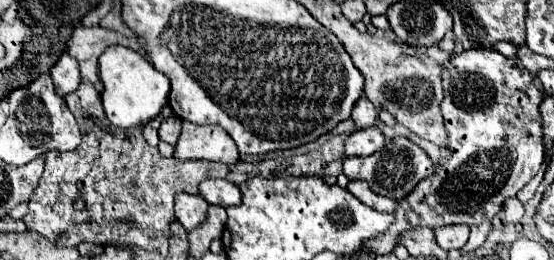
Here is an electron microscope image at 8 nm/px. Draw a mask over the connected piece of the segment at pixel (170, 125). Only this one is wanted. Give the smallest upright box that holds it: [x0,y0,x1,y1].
[159,117,181,145]

